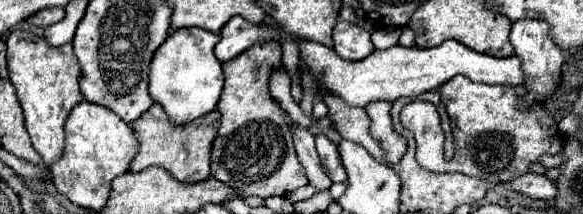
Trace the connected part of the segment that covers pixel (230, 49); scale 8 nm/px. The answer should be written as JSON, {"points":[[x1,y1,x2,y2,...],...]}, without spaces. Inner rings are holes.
{"points":[[233,17,233,19,229,19,227,25,221,27,219,35,221,35,221,39,215,45,215,57,221,63,225,63,225,61,237,57,239,53,243,53,255,41,273,39,277,35,277,29,257,27,257,25,251,25,251,23,243,21,243,17]]}

